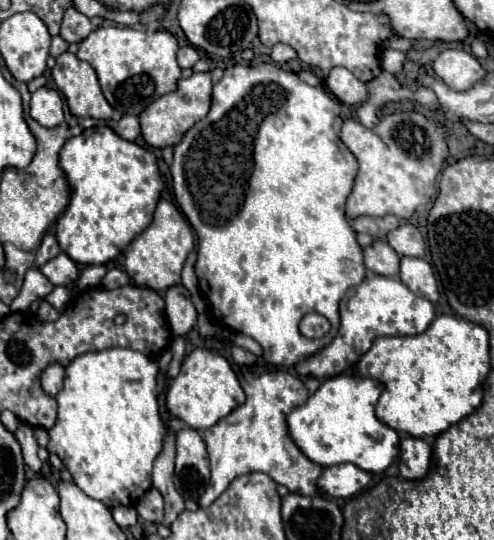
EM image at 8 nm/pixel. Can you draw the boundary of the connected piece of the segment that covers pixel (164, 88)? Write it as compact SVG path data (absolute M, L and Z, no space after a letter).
M98 27L80 41L76 57L94 67L102 93L112 109L120 115L140 115L152 101L176 91L176 83L182 77L176 51L178 41L168 31L156 31L150 41L146 33L130 27Z

